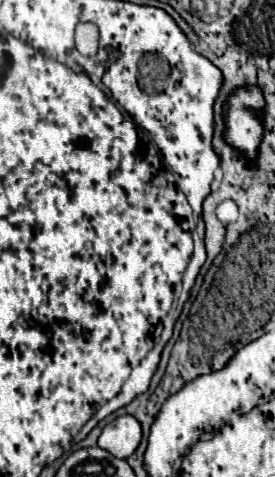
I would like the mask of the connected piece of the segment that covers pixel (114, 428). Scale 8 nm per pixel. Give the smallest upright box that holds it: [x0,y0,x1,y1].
[98,414,142,458]

